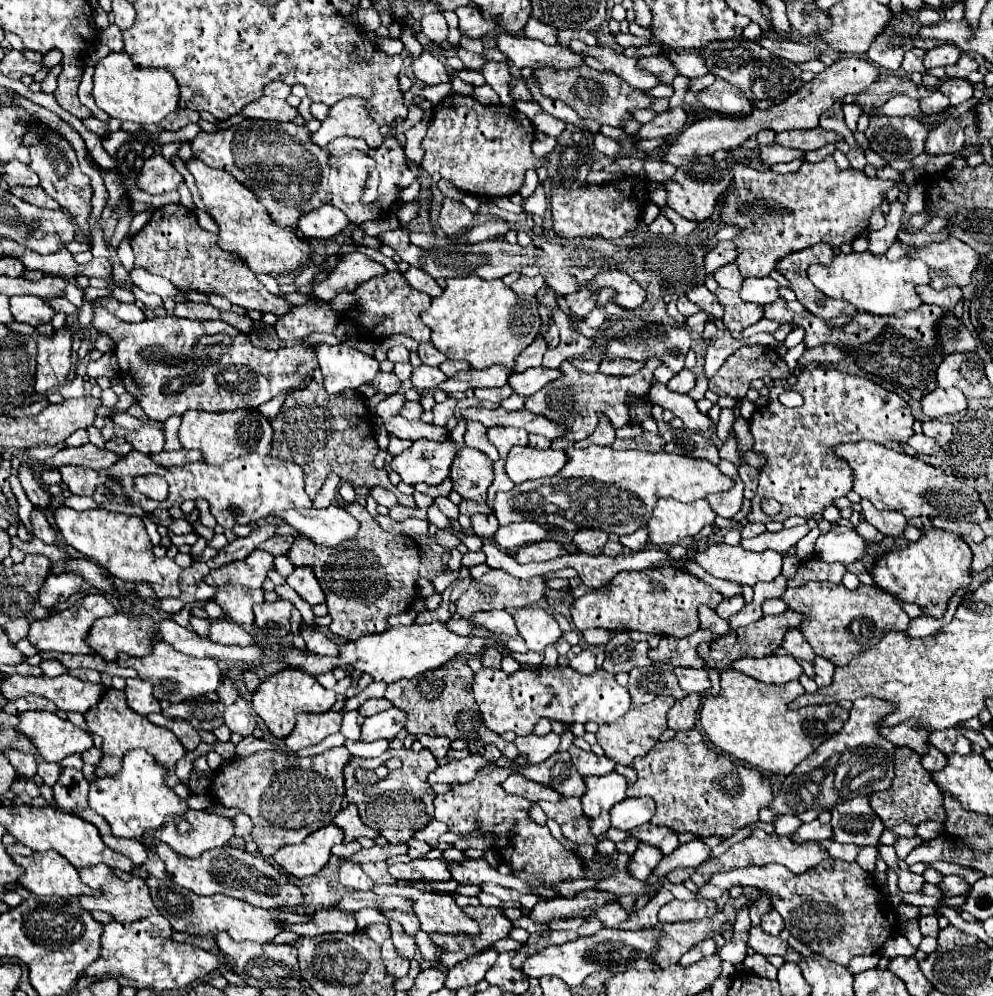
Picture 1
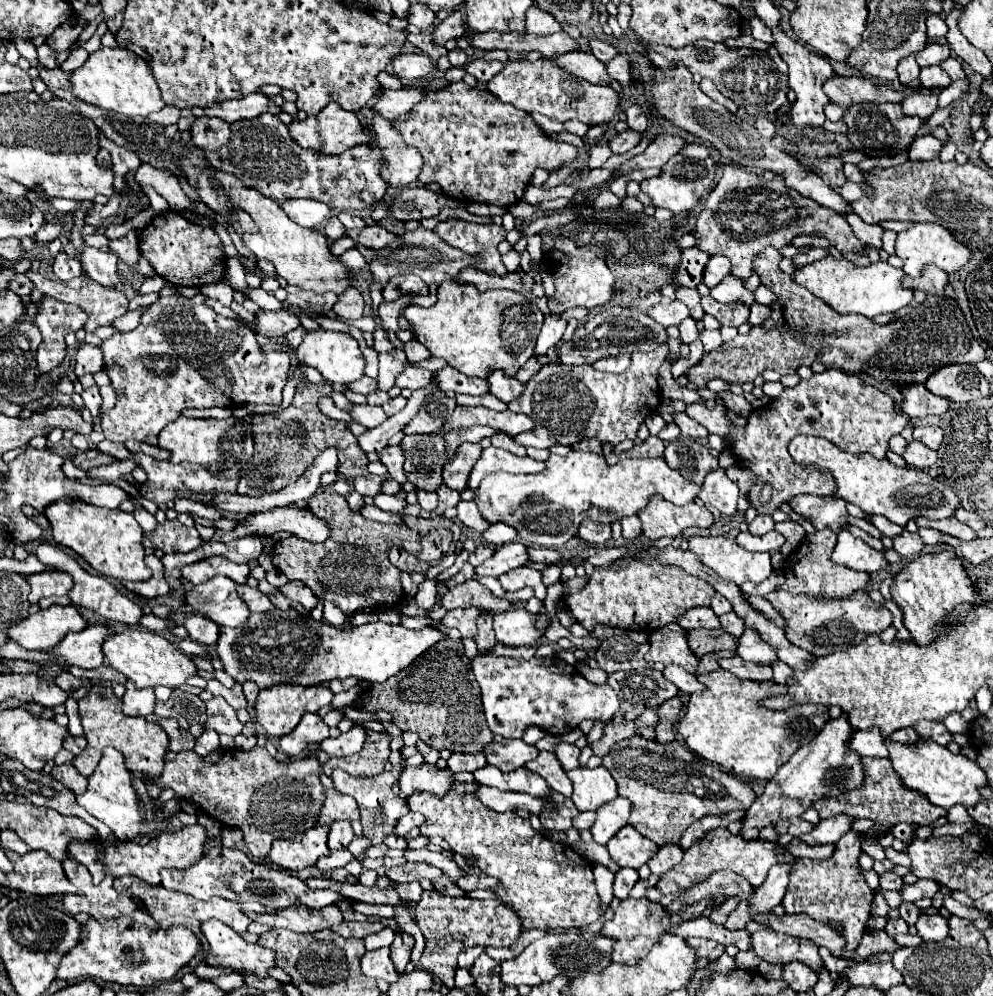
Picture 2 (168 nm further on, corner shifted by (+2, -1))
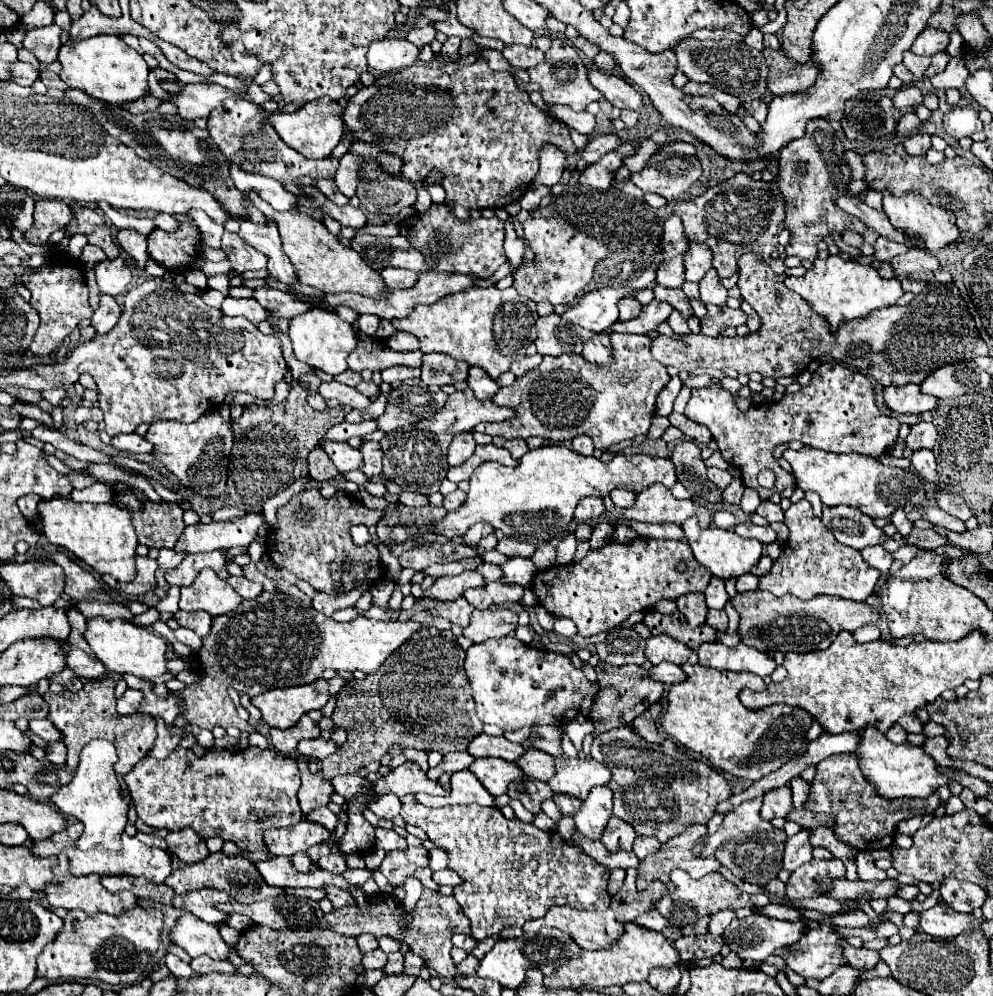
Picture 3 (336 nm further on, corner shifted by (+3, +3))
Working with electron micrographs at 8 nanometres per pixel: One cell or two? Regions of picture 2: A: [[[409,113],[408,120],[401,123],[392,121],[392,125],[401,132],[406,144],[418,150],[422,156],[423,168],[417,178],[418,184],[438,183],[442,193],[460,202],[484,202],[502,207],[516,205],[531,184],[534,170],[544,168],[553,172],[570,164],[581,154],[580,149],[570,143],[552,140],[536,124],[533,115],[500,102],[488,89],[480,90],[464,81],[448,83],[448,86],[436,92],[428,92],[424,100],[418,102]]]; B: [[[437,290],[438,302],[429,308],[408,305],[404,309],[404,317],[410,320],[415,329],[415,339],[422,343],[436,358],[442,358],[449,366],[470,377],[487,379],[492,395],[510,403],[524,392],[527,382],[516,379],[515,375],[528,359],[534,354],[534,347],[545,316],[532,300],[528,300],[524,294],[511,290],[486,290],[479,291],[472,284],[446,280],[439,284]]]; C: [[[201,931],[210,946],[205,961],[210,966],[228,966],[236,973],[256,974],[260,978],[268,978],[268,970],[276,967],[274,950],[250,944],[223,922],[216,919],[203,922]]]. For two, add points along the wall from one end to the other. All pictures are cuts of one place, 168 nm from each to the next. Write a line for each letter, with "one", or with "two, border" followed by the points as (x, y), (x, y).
A: one
B: two, border (514, 377), (501, 369), (495, 369), (487, 378)
C: one

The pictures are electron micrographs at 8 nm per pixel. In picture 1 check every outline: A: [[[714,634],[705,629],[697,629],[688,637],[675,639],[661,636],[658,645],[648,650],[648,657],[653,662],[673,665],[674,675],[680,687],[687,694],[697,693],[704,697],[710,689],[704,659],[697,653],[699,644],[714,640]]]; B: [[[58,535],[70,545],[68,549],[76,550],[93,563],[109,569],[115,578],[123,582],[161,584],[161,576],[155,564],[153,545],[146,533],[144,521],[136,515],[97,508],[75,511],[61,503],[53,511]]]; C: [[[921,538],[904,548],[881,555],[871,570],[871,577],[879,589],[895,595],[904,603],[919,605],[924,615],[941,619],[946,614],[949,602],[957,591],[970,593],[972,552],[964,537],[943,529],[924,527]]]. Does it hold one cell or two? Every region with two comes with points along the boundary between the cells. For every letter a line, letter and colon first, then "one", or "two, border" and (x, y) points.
A: two, border (675, 667), (703, 667), (705, 669)
B: one
C: one

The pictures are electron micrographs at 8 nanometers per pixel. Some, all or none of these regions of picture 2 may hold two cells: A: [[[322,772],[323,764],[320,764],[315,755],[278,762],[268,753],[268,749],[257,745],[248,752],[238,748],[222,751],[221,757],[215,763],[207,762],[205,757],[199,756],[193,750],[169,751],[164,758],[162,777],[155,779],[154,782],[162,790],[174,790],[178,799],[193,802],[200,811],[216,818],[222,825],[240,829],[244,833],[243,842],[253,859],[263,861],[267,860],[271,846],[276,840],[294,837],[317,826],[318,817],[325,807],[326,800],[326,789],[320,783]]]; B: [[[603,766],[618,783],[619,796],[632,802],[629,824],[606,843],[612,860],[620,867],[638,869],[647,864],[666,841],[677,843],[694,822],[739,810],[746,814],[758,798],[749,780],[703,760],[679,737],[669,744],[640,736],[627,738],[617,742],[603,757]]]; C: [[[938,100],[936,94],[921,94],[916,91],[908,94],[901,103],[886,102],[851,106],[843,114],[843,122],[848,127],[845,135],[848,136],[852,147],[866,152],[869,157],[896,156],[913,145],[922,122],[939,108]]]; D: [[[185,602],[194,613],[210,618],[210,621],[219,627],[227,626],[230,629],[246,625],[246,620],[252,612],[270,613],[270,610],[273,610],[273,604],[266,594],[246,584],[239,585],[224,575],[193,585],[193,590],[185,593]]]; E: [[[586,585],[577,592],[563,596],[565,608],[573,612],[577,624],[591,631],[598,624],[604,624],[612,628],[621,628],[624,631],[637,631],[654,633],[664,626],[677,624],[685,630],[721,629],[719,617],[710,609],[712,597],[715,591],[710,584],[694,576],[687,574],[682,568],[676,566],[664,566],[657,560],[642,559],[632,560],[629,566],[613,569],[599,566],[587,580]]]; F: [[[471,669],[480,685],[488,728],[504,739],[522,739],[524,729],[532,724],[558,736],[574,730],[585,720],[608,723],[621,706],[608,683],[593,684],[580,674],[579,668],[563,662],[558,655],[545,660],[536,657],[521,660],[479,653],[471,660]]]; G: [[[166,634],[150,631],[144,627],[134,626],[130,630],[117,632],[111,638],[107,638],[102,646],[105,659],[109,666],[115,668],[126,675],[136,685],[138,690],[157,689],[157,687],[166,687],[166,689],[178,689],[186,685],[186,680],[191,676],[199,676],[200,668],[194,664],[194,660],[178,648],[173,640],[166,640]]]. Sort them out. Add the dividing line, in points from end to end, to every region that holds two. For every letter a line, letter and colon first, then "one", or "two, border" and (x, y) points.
A: one
B: two, border (629, 824), (633, 825), (659, 846)
C: two, border (901, 103), (901, 109), (906, 114), (917, 115), (922, 121)
D: two, border (239, 585), (236, 588), (237, 594), (250, 612)
E: two, border (709, 607), (694, 606), (688, 609), (677, 620), (677, 623)
F: one
G: one

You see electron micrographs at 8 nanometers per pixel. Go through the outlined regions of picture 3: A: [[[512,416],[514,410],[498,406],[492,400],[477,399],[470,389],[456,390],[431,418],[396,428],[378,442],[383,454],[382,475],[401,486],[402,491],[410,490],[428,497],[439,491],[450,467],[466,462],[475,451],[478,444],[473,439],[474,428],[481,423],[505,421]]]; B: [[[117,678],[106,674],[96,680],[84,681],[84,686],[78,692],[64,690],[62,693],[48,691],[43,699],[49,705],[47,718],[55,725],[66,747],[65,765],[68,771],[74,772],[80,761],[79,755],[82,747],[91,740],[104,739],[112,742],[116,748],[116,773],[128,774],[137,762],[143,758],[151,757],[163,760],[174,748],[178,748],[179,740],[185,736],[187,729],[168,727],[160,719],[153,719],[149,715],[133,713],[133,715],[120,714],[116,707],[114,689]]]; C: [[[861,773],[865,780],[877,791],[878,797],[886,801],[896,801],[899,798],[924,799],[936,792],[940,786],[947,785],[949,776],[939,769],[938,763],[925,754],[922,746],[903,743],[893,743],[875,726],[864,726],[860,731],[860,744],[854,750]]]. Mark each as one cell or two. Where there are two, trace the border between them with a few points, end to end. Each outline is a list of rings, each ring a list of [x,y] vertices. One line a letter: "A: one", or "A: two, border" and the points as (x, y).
A: two, border (471, 431), (458, 431), (450, 440), (445, 450), (445, 460), (450, 466)
B: two, border (156, 719), (156, 735), (152, 745), (146, 752), (146, 756)
C: one

